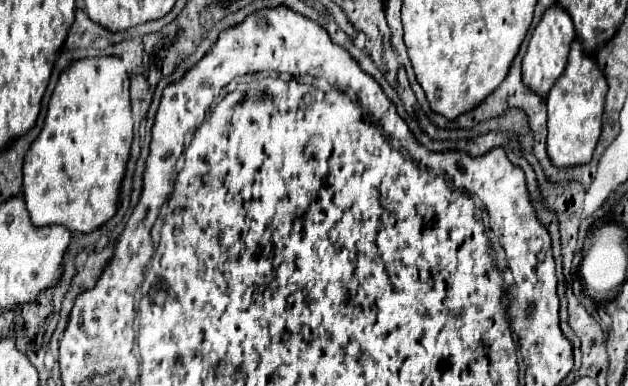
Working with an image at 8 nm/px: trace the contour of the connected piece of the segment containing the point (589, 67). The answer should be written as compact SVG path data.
M575 38L567 68L547 94L547 128L549 128L547 154L553 166L557 168L581 166L591 160L595 144L601 134L601 114L605 94L607 82L605 76L601 74L601 68L597 66L595 56L587 54L579 38Z

